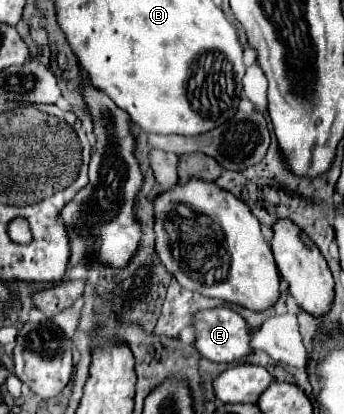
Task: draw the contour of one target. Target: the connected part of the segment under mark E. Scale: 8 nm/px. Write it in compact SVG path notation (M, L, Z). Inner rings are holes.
M227 306L201 310L193 316L195 348L211 362L235 362L251 352L245 320Z

